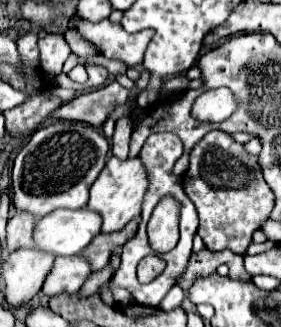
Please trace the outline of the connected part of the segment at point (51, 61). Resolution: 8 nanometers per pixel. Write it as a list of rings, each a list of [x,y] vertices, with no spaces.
[[[50,33],[48,37],[38,39],[38,47],[40,47],[40,69],[44,73],[58,75],[62,71],[64,61],[70,55],[70,47],[64,41],[64,37]]]

